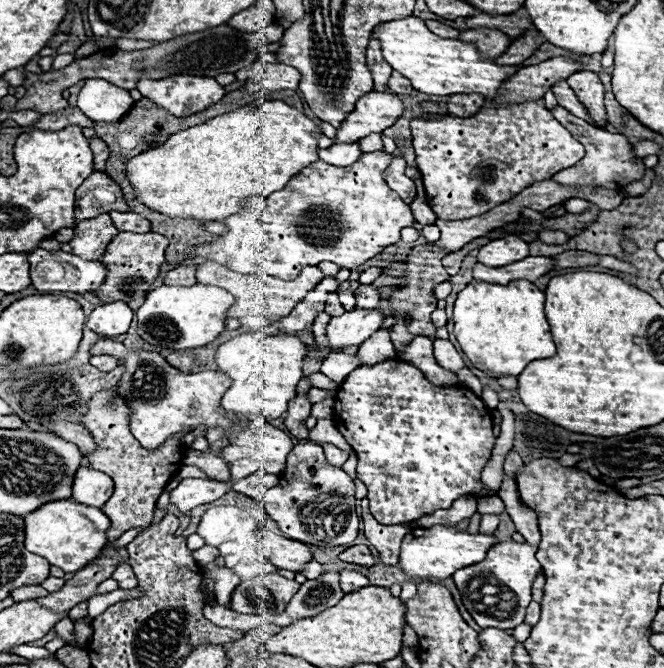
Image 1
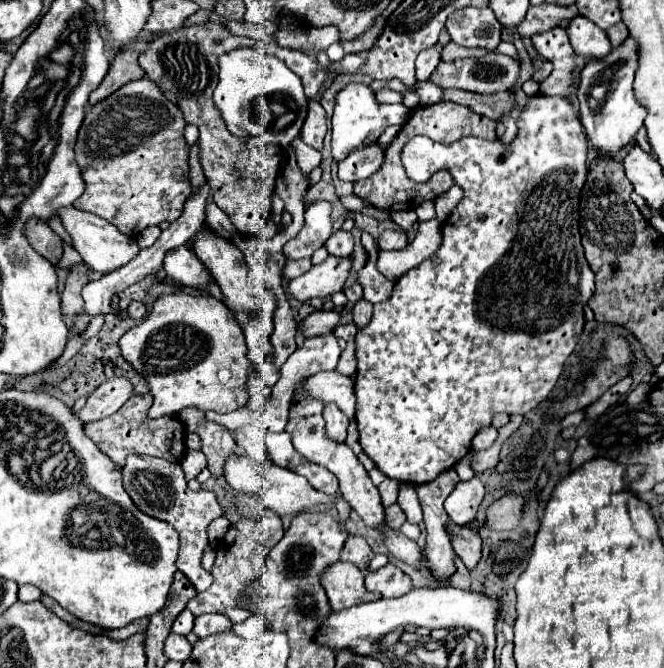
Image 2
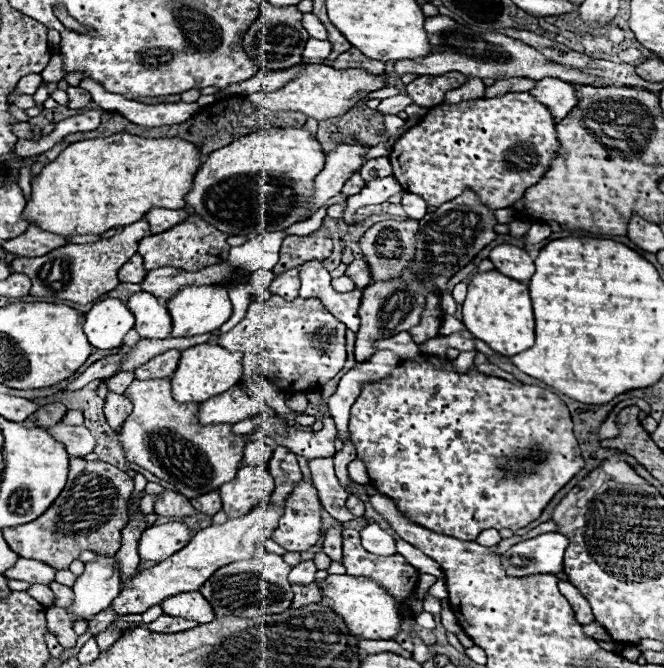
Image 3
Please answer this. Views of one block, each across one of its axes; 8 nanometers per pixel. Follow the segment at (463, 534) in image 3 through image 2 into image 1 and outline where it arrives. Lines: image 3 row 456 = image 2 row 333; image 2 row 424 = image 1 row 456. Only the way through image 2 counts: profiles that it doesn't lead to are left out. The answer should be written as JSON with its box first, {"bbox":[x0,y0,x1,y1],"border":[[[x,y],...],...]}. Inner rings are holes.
{"bbox":[334,360,496,526],"border":[[[384,360],[384,362],[378,362],[374,366],[360,366],[356,370],[352,370],[346,380],[340,384],[338,392],[336,392],[336,406],[334,406],[334,424],[336,428],[342,432],[342,436],[348,440],[348,444],[352,446],[352,450],[356,452],[358,456],[358,478],[368,486],[368,500],[370,500],[370,512],[374,514],[374,518],[380,522],[380,524],[386,524],[386,526],[392,526],[392,524],[406,524],[406,522],[412,522],[412,520],[418,520],[426,514],[432,514],[434,510],[440,510],[440,508],[450,508],[452,502],[460,496],[472,496],[476,492],[482,492],[482,482],[480,482],[480,472],[484,470],[488,458],[490,458],[490,452],[494,448],[494,442],[496,442],[496,436],[492,434],[492,416],[490,416],[490,410],[484,406],[484,402],[474,396],[468,388],[464,386],[456,386],[456,388],[438,388],[434,384],[430,384],[424,374],[414,368],[412,364],[404,362],[404,360]]]}

